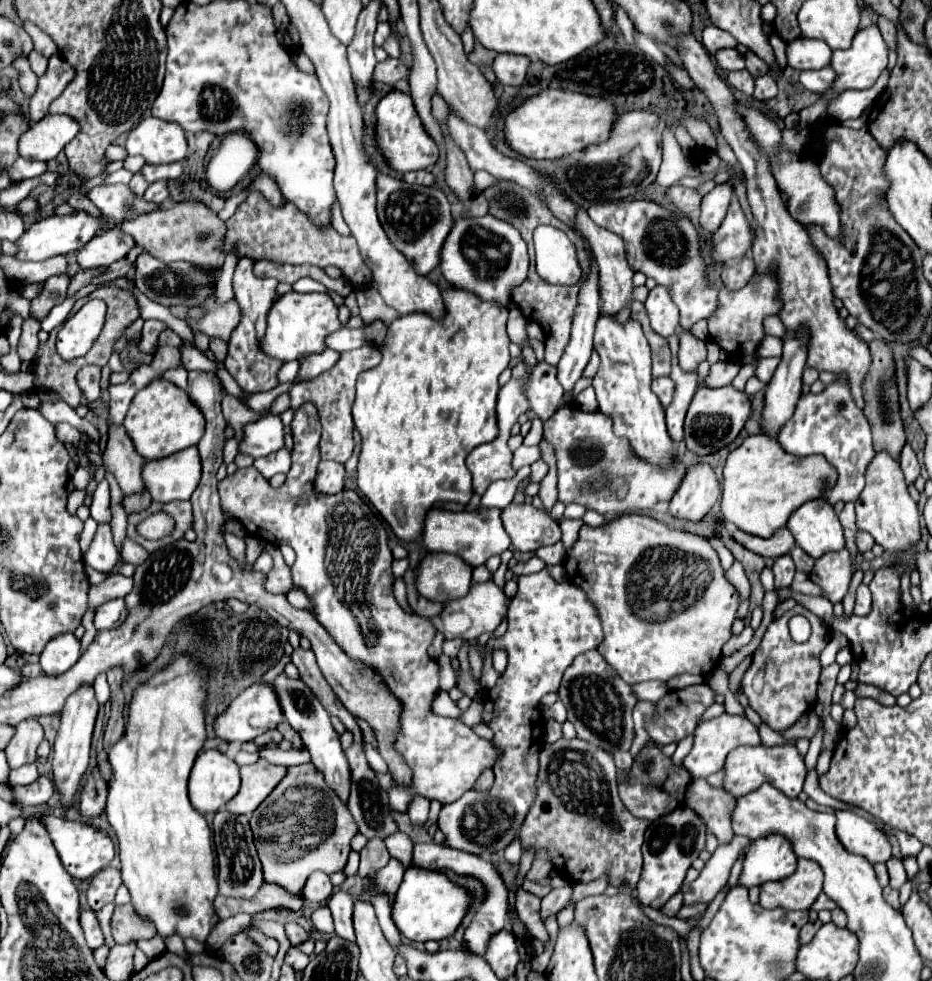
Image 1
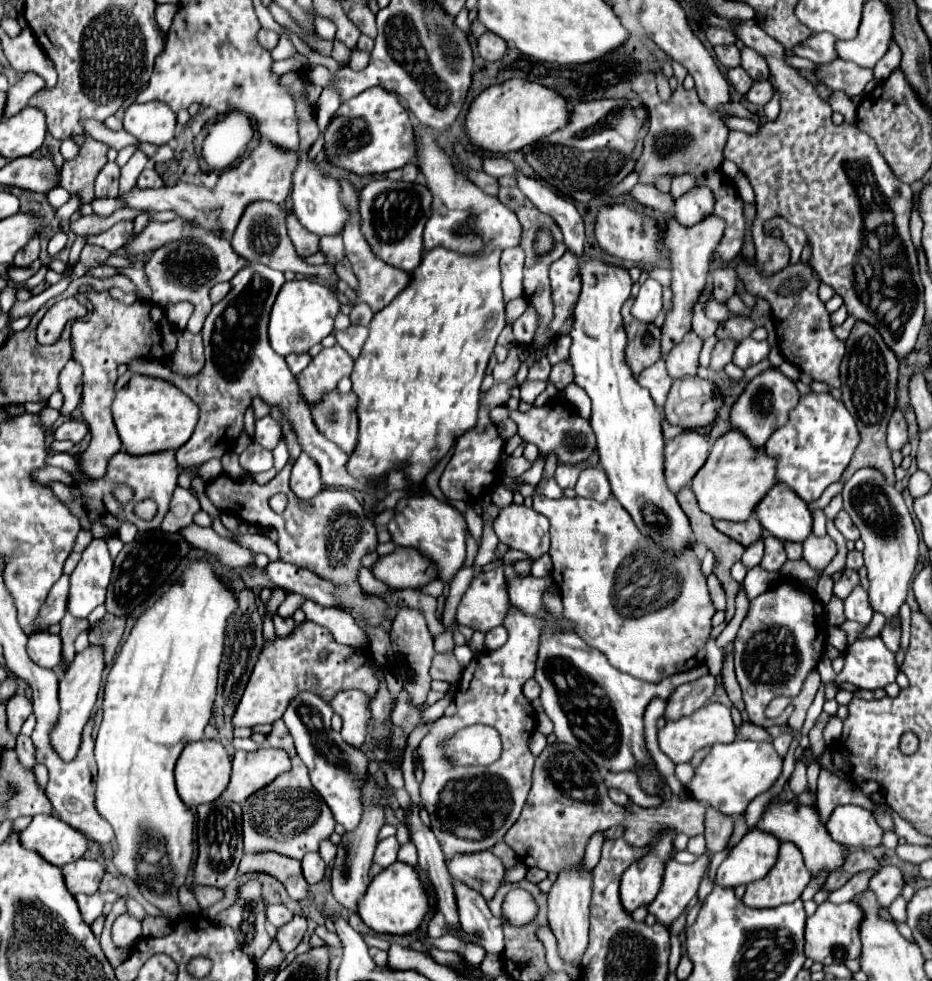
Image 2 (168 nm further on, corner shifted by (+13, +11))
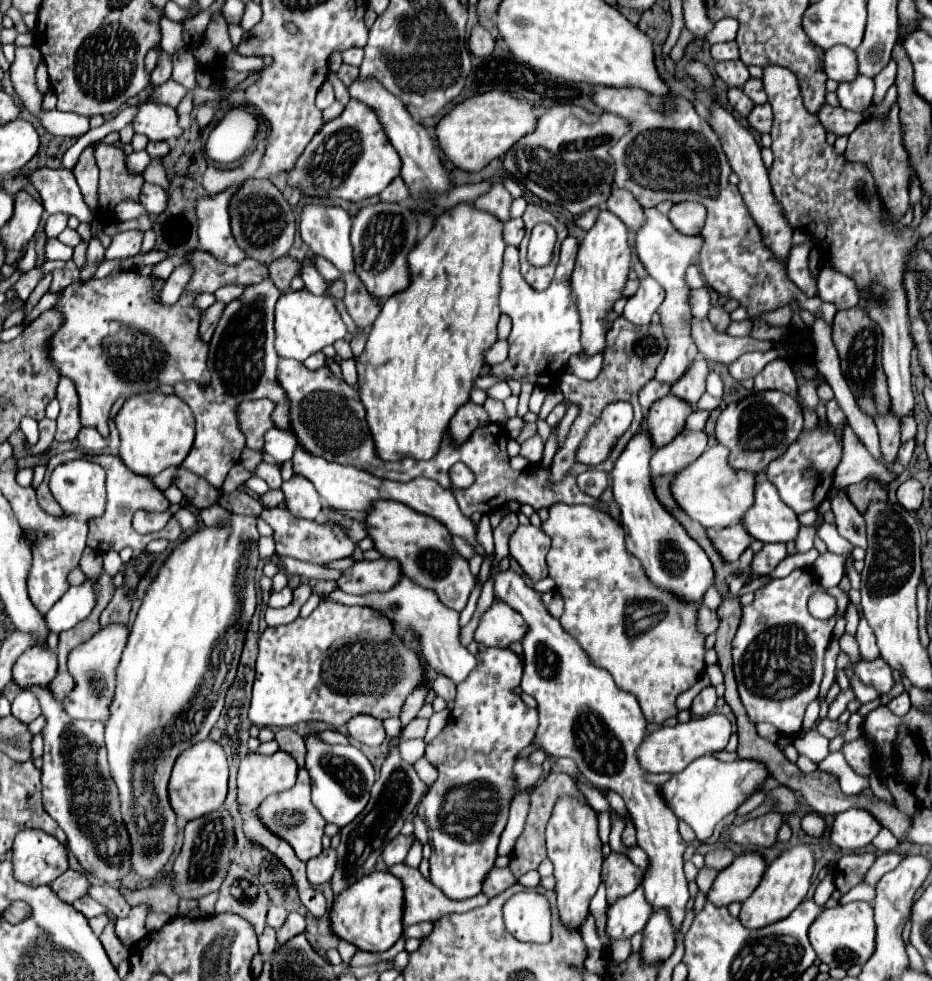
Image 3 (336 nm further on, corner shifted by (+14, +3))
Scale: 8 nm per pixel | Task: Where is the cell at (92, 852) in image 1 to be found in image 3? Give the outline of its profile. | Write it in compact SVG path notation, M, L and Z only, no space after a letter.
M24 829L12 845L14 875L18 881L48 885L68 869L68 849L50 833Z

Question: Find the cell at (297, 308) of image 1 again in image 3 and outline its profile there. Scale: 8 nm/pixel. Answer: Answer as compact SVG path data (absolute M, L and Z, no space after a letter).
M306 289L300 291L288 291L280 295L280 301L276 303L276 353L282 359L296 359L304 361L310 355L318 353L326 345L332 345L334 341L342 339L346 335L346 325L336 311L334 301L328 295L312 295Z

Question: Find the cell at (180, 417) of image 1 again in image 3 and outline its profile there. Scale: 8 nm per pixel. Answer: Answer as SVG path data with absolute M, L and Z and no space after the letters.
M140 393L124 401L116 415L120 431L120 457L124 465L140 475L154 477L166 467L178 467L194 443L194 415L190 407L176 395Z

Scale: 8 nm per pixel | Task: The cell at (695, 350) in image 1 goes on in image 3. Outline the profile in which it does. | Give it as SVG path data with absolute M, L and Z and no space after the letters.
M696 359L692 363L692 369L688 369L688 373L684 373L684 377L676 381L676 385L672 385L672 393L680 399L696 403L700 395L704 393L704 381L706 381L708 371L710 371L708 363L704 359Z

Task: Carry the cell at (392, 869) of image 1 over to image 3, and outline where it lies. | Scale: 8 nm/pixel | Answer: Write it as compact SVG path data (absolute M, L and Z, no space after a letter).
M398 835L396 839L392 839L392 841L388 843L388 847L386 847L384 853L382 853L382 859L384 859L386 867L392 867L392 865L402 863L402 861L406 859L408 849L410 849L410 845L412 845L412 839L414 839L412 835L408 835L408 837Z

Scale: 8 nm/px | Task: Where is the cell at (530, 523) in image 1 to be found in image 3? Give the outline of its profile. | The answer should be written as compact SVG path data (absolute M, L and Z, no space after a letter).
M518 525L518 529L510 535L508 547L510 555L534 583L548 575L546 555L550 549L550 537L540 527Z

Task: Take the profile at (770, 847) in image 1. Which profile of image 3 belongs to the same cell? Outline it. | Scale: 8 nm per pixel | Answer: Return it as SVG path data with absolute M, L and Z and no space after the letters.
M748 851L738 855L732 865L716 875L708 899L718 907L730 905L734 901L742 903L760 885L766 867L768 865L760 853Z

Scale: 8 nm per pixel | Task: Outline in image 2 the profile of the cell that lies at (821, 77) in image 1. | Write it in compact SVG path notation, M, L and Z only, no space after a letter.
M833 61L829 65L821 65L819 69L819 79L825 83L831 91L843 91L849 97L861 95L865 85L873 79L873 69L859 67L849 61Z

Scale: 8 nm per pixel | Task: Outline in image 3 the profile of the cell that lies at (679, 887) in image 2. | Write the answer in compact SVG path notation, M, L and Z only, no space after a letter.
M652 913L650 921L644 927L642 941L642 959L644 963L664 961L674 951L674 929L672 921L668 921L668 913Z

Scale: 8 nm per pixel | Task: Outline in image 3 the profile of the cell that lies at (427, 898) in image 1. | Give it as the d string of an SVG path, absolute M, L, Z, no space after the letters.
M374 871L348 889L344 889L330 911L332 931L356 945L362 951L388 951L402 937L402 915L404 915L404 889L402 881L390 871Z

